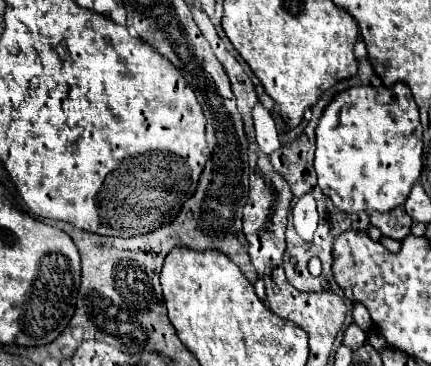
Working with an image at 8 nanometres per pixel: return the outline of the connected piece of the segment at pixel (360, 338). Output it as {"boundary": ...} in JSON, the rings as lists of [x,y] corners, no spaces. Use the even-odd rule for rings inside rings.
{"boundary":[[[355,322],[349,324],[349,328],[345,330],[345,336],[343,336],[343,344],[351,346],[353,350],[357,350],[359,346],[363,346],[367,342],[367,334],[363,328],[359,328]]]}

